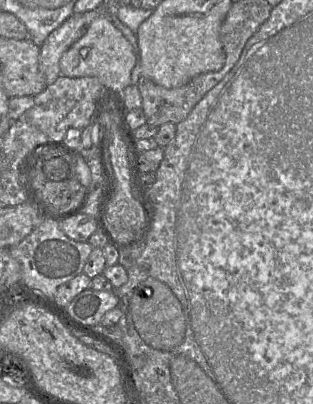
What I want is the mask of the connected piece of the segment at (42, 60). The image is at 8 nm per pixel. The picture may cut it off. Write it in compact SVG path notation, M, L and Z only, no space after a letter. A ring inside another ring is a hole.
M104 2L94 10L72 14L58 28L52 31L40 45L39 68L47 85L54 83L61 75L60 59L76 41L87 32L91 22L104 13Z

